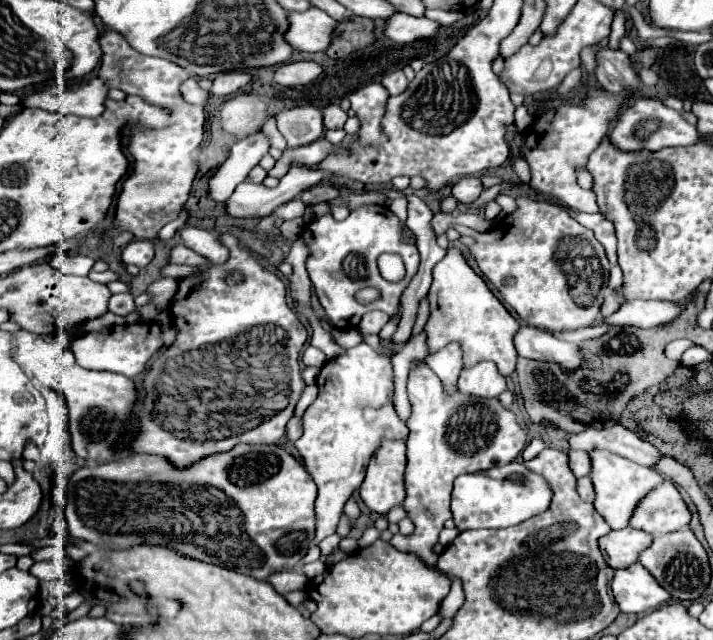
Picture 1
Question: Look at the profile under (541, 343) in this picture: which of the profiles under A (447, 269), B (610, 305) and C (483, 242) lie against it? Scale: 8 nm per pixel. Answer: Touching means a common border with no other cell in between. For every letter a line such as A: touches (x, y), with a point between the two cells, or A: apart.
A: touches (514, 343)
B: apart
C: touches (540, 328)

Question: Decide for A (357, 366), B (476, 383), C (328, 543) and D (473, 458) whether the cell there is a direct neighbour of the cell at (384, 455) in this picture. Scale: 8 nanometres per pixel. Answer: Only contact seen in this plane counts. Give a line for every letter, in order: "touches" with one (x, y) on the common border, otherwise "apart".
A: touches (373, 454)
B: apart
C: apart
D: touches (405, 472)

